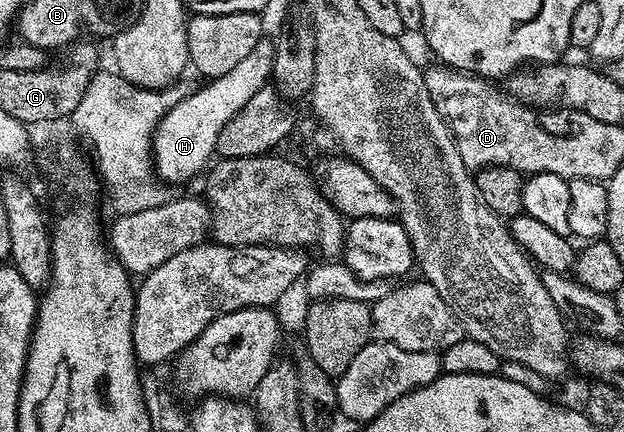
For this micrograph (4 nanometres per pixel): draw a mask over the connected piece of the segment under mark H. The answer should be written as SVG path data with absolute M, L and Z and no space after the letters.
M261 40L226 76L205 81L188 99L166 111L152 140L154 173L161 183L188 182L213 161L217 136L239 110L246 108L246 100L254 92L269 85L275 58L273 43Z

